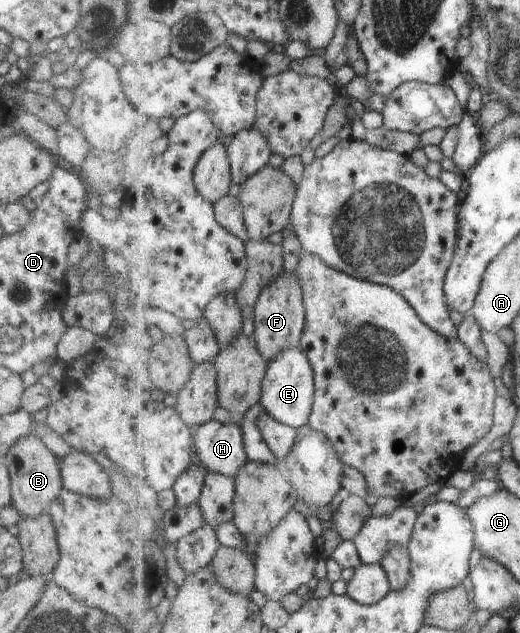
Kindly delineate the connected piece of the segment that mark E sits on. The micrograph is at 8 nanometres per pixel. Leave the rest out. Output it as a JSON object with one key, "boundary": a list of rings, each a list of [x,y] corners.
{"boundary":[[[290,347],[270,362],[261,404],[275,419],[296,430],[310,424],[316,406],[316,372],[301,347]]]}

